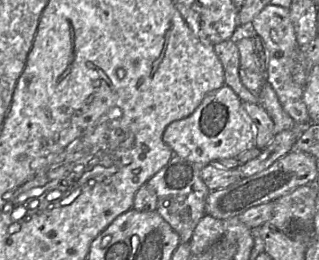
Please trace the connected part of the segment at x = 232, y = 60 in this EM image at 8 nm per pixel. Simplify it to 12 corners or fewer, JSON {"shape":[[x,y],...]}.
{"shape":[[236,42],[213,45],[223,66],[225,85],[242,102],[259,103],[258,94],[240,80]]}

